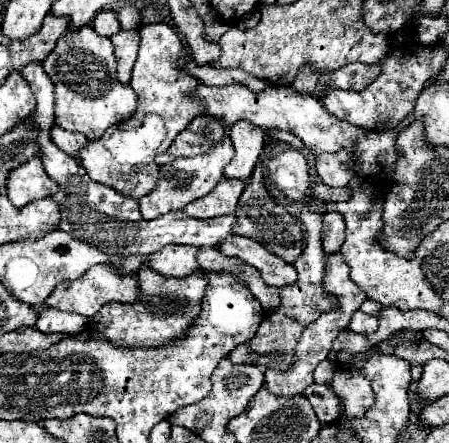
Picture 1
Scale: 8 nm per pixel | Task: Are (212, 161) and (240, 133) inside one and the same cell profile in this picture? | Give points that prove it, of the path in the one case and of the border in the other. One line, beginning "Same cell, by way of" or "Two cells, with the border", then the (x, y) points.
Two cells, with the border (224, 177), (224, 167), (227, 166), (229, 162), (231, 162), (234, 156), (234, 146), (231, 137), (227, 133)

